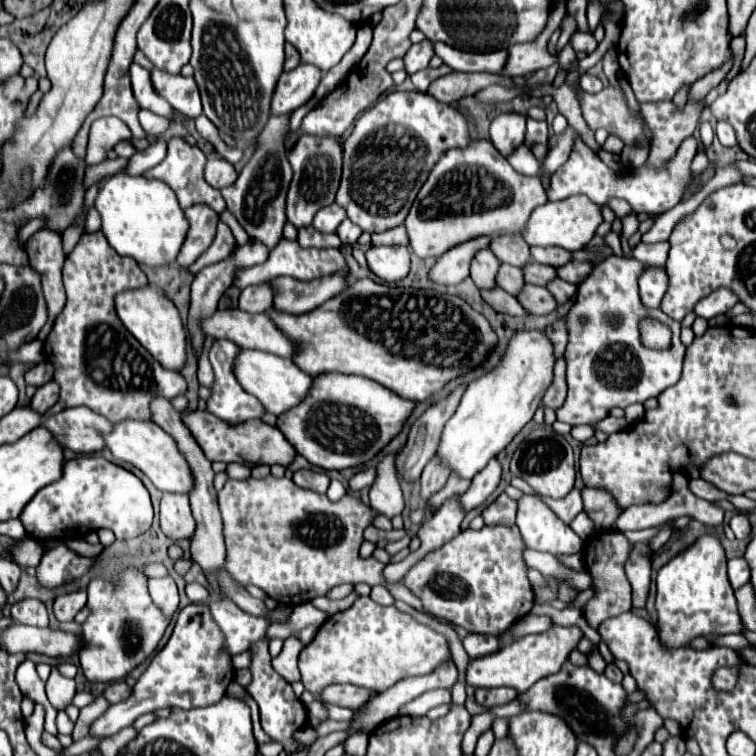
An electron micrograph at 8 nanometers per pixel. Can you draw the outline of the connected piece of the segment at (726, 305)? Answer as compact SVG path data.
M718 289L718 291L712 291L712 295L700 299L700 303L696 303L694 307L694 313L696 317L712 319L716 315L726 313L728 309L732 309L732 291Z

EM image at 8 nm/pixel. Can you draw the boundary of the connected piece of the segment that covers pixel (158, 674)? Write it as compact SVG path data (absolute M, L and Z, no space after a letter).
M190 603L178 613L172 637L168 639L164 649L154 655L148 669L140 675L140 679L132 687L132 695L126 701L110 705L110 709L92 723L90 733L98 737L110 737L120 729L132 725L140 715L164 707L192 709L212 705L224 697L226 687L232 679L234 669L230 665L230 655L222 651L222 633L212 621L208 605Z

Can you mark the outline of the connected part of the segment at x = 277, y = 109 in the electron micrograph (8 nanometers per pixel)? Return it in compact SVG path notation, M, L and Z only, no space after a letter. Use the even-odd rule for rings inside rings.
M300 63L296 69L282 73L272 95L270 115L288 115L296 111L300 105L308 103L312 93L320 83L320 69Z

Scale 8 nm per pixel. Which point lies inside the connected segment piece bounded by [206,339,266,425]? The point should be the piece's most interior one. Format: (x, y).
(228, 401)

